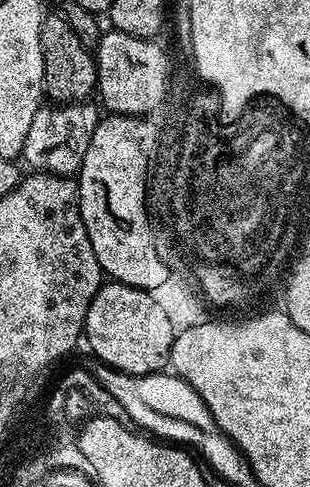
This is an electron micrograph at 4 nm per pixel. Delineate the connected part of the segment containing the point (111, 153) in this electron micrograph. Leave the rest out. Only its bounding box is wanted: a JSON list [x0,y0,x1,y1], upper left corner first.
[77,113,169,292]

